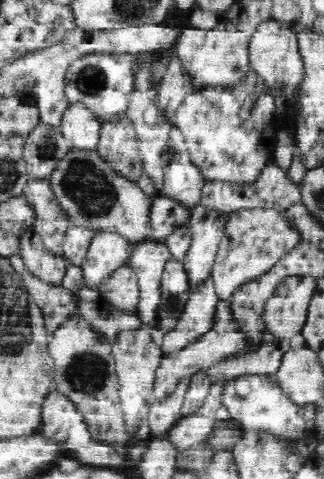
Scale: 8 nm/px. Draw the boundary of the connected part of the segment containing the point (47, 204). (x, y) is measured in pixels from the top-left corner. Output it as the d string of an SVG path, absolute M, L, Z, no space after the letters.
M31 177L23 188L23 199L33 210L33 225L42 235L48 250L64 257L63 240L68 226L72 226L65 214L61 212L48 179Z

